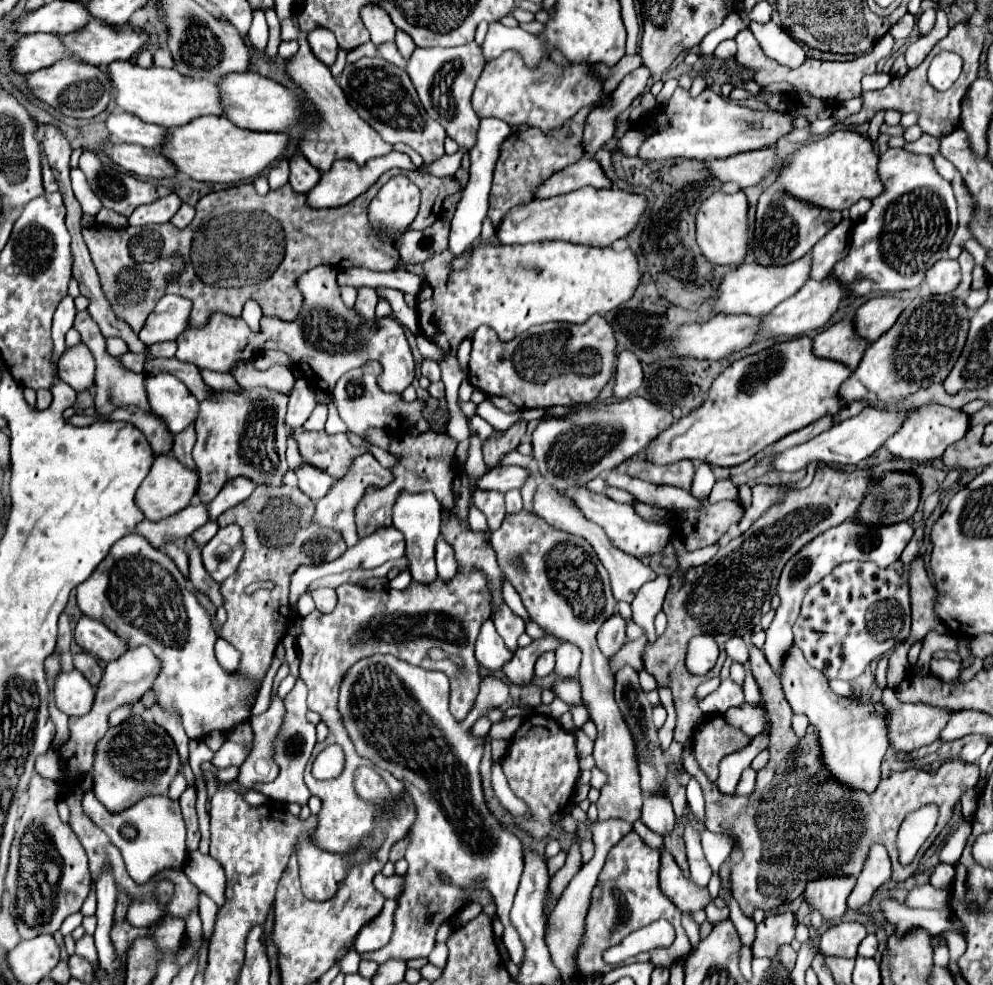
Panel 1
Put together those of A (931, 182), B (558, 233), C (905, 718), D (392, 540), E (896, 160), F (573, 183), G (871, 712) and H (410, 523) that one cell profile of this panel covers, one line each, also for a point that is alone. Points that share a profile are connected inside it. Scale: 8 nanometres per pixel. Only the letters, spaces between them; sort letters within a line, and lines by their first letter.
A E
B
C
D
F
G
H

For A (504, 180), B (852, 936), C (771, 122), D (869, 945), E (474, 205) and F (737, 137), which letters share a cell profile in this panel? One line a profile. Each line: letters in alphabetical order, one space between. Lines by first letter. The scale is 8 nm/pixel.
A
B
C F
D
E

